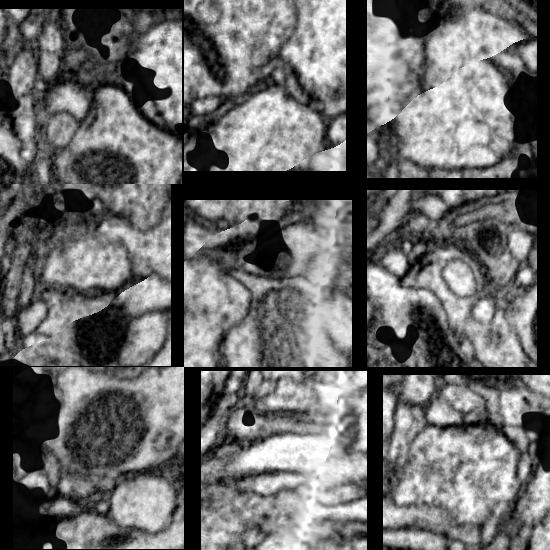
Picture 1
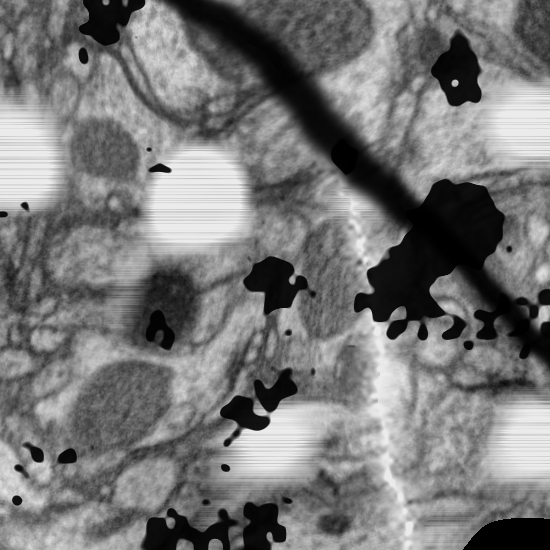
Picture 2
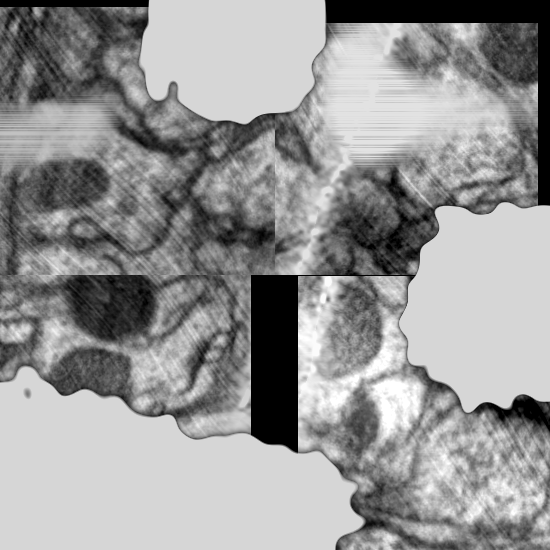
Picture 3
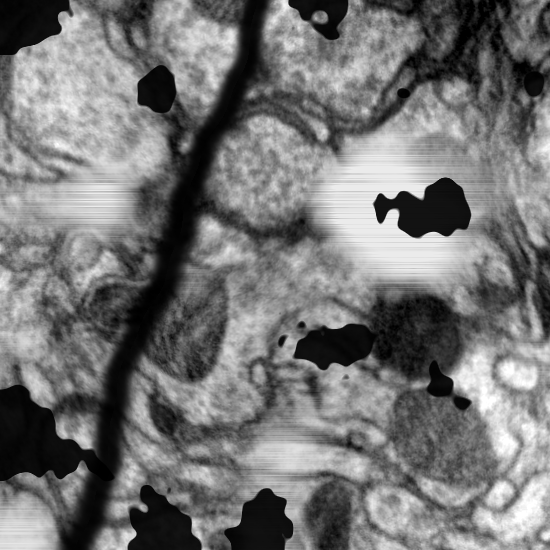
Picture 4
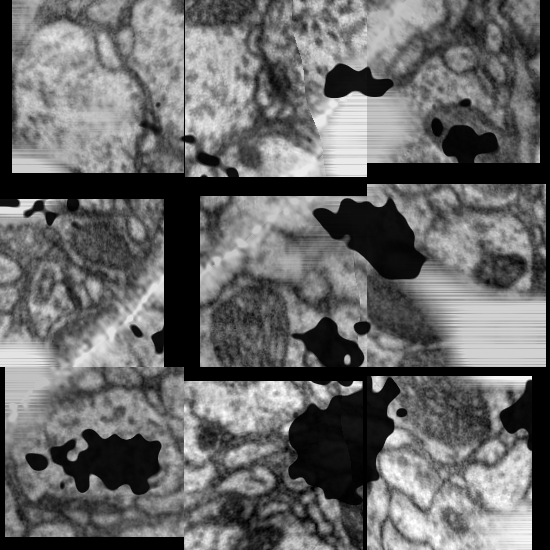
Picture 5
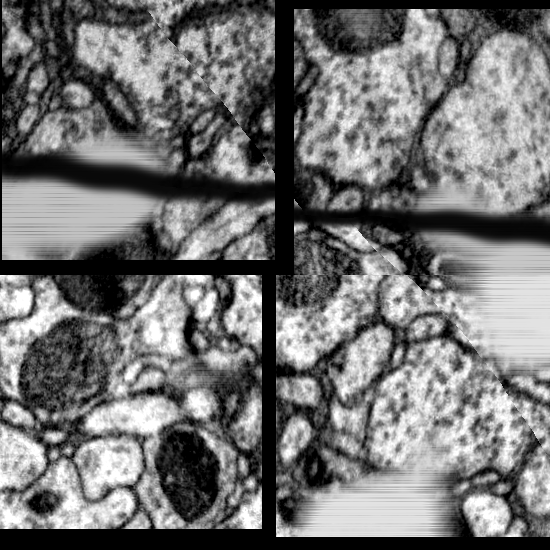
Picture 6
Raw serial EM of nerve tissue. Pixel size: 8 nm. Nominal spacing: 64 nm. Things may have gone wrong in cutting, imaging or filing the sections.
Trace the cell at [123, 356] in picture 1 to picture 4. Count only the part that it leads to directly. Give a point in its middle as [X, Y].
[324, 318]

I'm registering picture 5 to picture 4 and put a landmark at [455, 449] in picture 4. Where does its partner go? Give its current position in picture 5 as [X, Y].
[451, 411]

